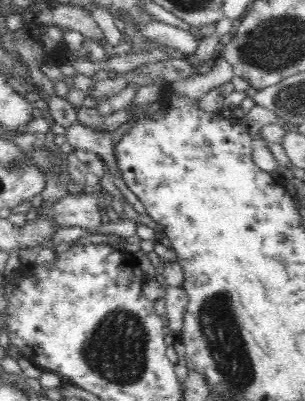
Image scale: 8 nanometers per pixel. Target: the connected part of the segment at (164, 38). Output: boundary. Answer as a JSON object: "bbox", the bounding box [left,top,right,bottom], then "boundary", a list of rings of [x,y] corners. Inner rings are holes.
{"bbox":[137,20,199,55],"boundary":[[[152,20],[137,29],[144,37],[154,42],[159,42],[167,49],[177,50],[180,55],[195,55],[199,40],[191,32],[172,26],[168,23]]]}

